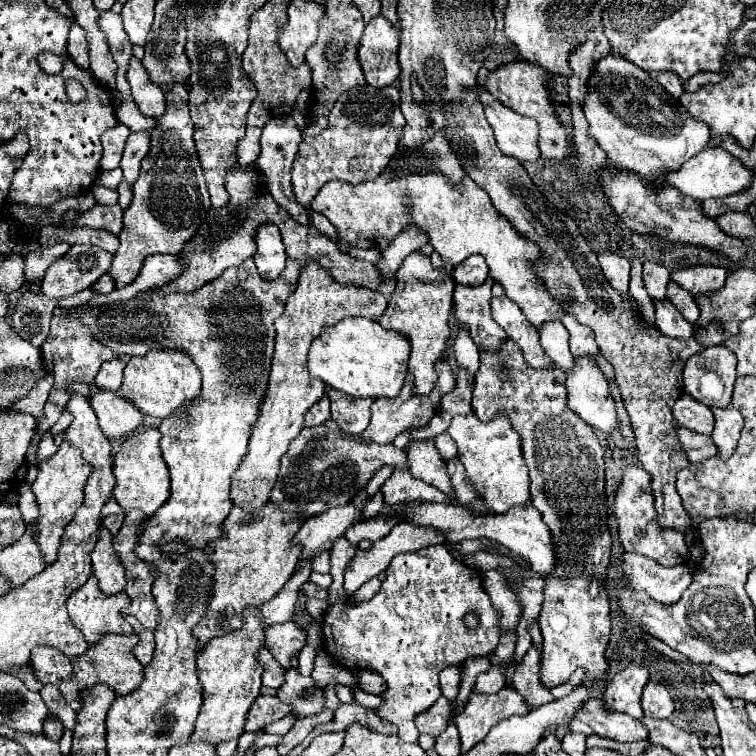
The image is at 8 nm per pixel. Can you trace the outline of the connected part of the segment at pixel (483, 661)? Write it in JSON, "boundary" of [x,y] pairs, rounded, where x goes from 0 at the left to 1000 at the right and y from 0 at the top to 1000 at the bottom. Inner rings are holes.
{"boundary":[[[628,869],[628,872],[618,872],[618,874],[607,877],[607,885],[610,885],[610,906],[607,906],[604,930],[610,935],[620,925],[631,893],[636,893],[639,888],[647,888],[647,882],[649,882],[649,872],[647,869]]]}

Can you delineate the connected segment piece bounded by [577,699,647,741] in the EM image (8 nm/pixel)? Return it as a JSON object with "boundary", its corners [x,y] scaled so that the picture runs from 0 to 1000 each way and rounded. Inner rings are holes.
{"boundary":[[[779,925],[774,935],[763,940],[763,951],[776,956],[784,964],[784,970],[813,980],[856,978],[856,964],[843,951],[821,940],[800,940],[798,925]]]}

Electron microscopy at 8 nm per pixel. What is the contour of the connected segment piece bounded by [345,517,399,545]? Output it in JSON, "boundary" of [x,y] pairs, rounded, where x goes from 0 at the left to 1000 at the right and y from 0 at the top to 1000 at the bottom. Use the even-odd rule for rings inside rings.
{"boundary":[[[496,684],[496,687],[488,687],[488,689],[483,689],[483,692],[472,692],[472,694],[467,694],[464,700],[459,700],[456,710],[459,710],[467,721],[472,721],[472,718],[480,716],[480,713],[488,713],[491,718],[496,718],[496,716],[507,713],[525,689],[528,689],[525,684],[520,684],[520,687]]]}

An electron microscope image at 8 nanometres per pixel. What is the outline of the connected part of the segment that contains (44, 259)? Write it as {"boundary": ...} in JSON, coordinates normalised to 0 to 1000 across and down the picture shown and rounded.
{"boundary":[[[73,321],[67,327],[52,327],[49,332],[41,332],[33,340],[33,372],[44,374],[52,372],[60,364],[60,356],[81,340],[91,329],[91,321]]]}

